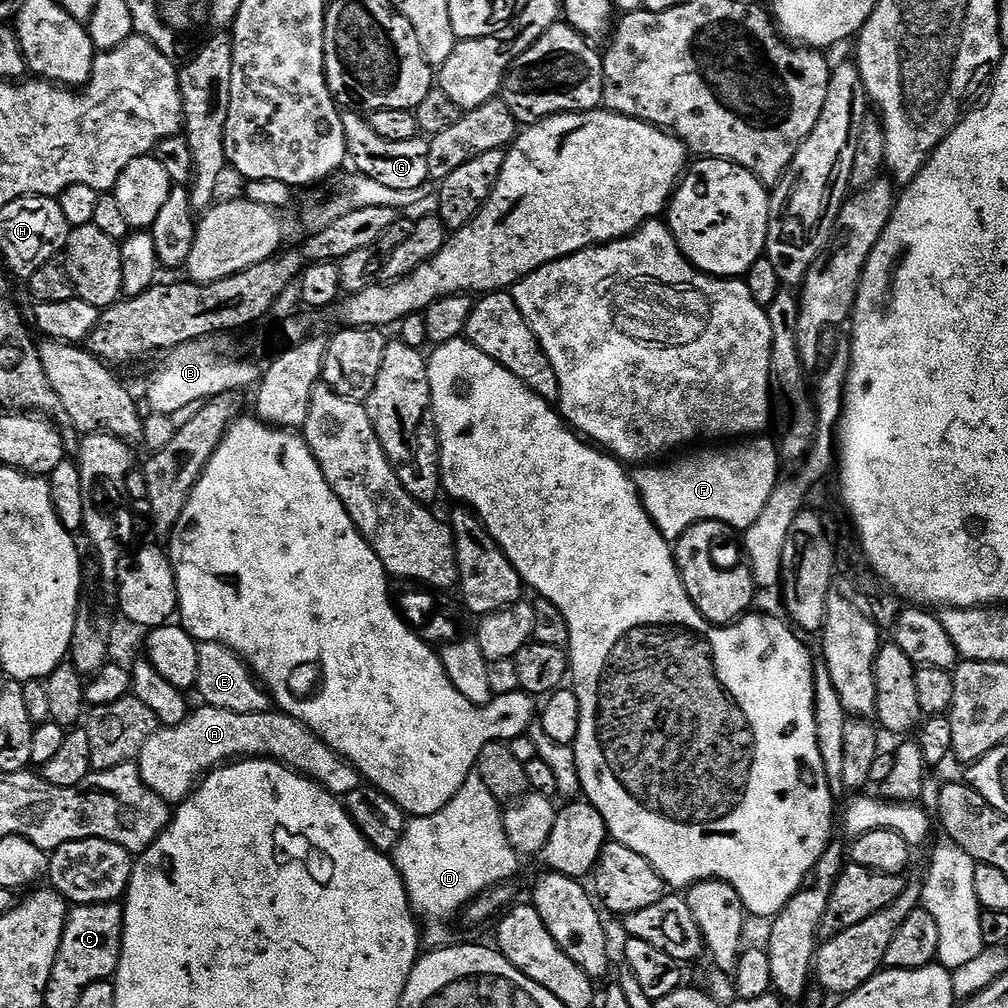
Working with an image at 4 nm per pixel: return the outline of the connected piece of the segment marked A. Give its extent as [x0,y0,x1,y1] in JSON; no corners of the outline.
[138,708,362,805]

